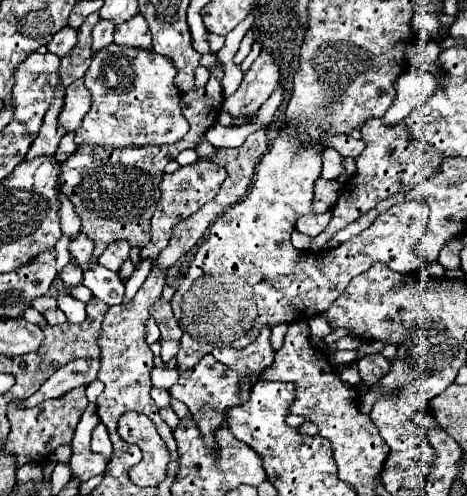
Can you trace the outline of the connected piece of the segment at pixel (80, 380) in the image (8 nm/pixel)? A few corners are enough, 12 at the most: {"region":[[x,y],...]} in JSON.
{"region":[[75,359],[59,367],[37,393],[19,399],[37,407],[73,387],[95,381],[97,359]]}

